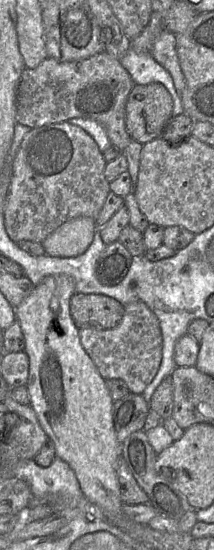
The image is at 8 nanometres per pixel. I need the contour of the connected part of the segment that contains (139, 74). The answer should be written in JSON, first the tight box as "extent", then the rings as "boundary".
{"extent":[120,48,185,116],"boundary":[[[130,48],[120,61],[130,74],[134,84],[158,82],[165,86],[173,99],[173,116],[185,113],[181,94],[177,92],[172,76],[153,58],[151,53],[137,53]]]}

